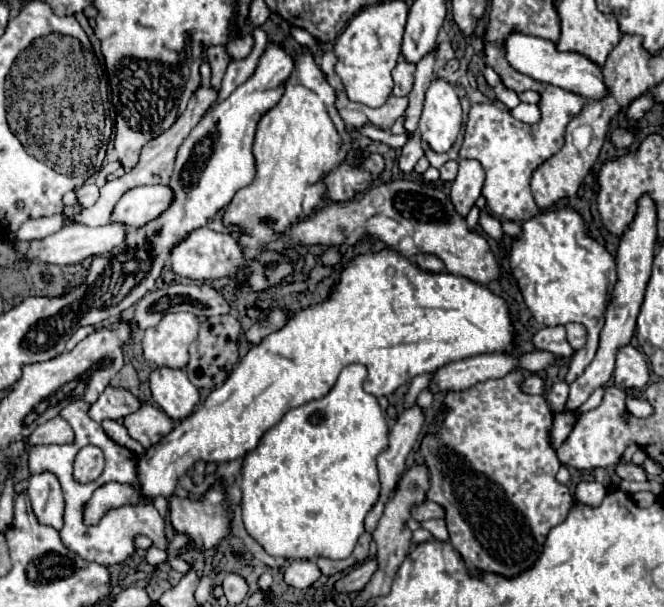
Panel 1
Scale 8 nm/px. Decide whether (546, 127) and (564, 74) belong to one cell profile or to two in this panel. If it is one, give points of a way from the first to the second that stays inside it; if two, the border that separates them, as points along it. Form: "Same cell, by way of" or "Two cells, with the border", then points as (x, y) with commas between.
Two cells, with the border (543, 84), (561, 87), (566, 91), (570, 91), (570, 93), (580, 95), (580, 97), (583, 97), (586, 100)

